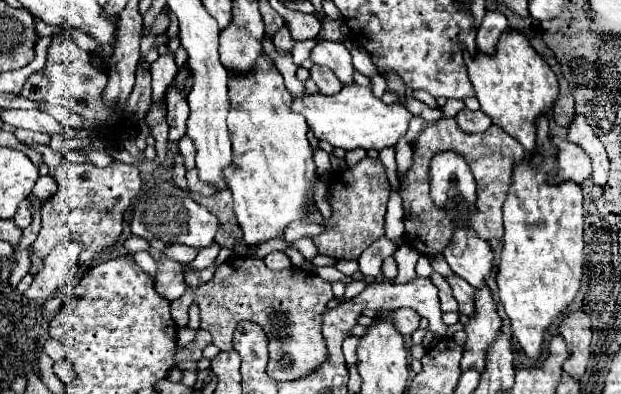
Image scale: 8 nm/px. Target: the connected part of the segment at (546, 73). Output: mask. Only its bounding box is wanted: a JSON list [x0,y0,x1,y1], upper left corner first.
[466,31,558,153]

